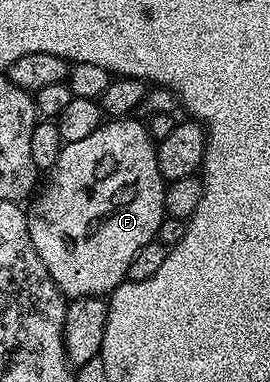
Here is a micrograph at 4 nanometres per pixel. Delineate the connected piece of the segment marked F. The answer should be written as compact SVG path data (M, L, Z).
M133 116L107 120L99 129L92 131L92 135L79 139L76 143L63 144L60 159L56 159L54 166L45 174L44 184L37 190L33 200L29 202L26 222L28 223L28 235L32 239L32 247L36 247L36 255L40 255L44 267L48 267L48 275L52 275L56 287L67 299L76 297L105 298L107 295L113 294L126 280L128 263L132 263L136 251L140 251L140 247L144 247L144 243L157 238L162 218L166 216L164 195L168 183L160 175L160 167L156 163L156 143L150 138L150 132L147 131L145 124L141 120L139 122L134 120Z

